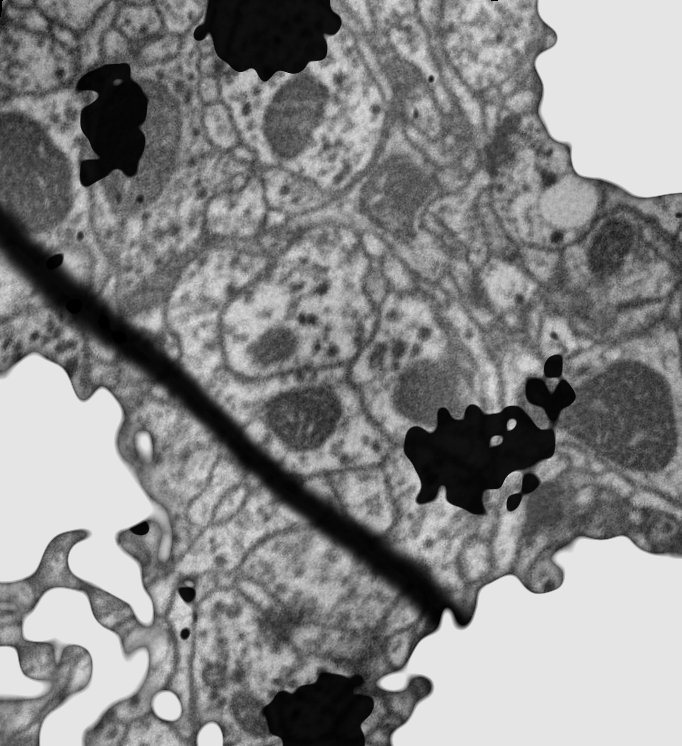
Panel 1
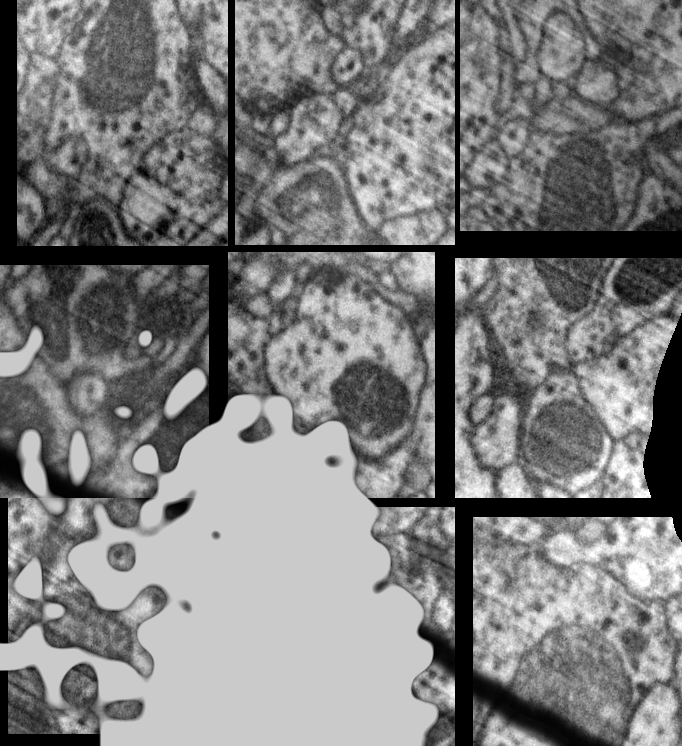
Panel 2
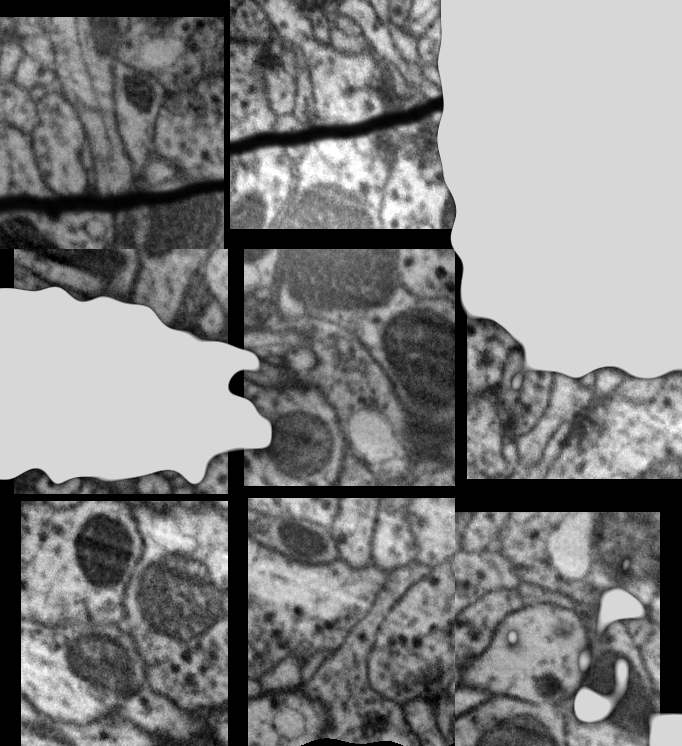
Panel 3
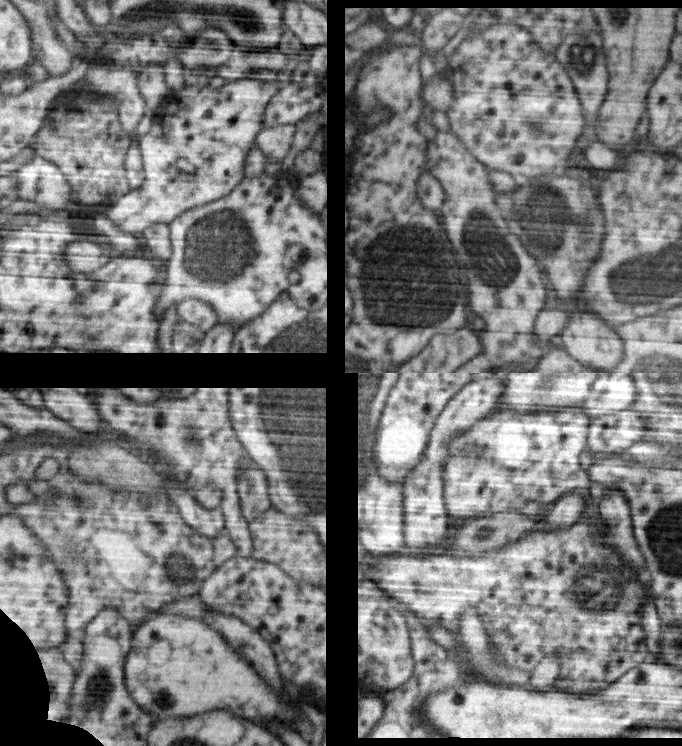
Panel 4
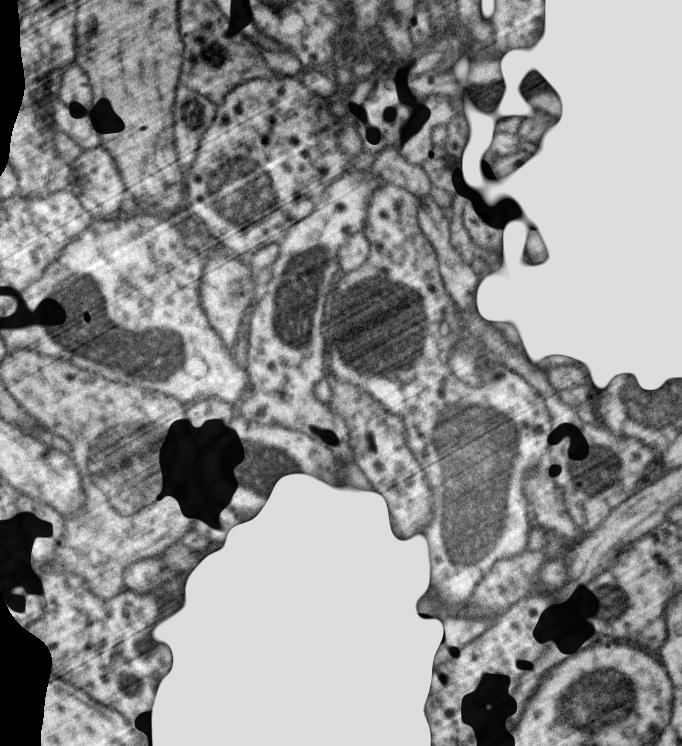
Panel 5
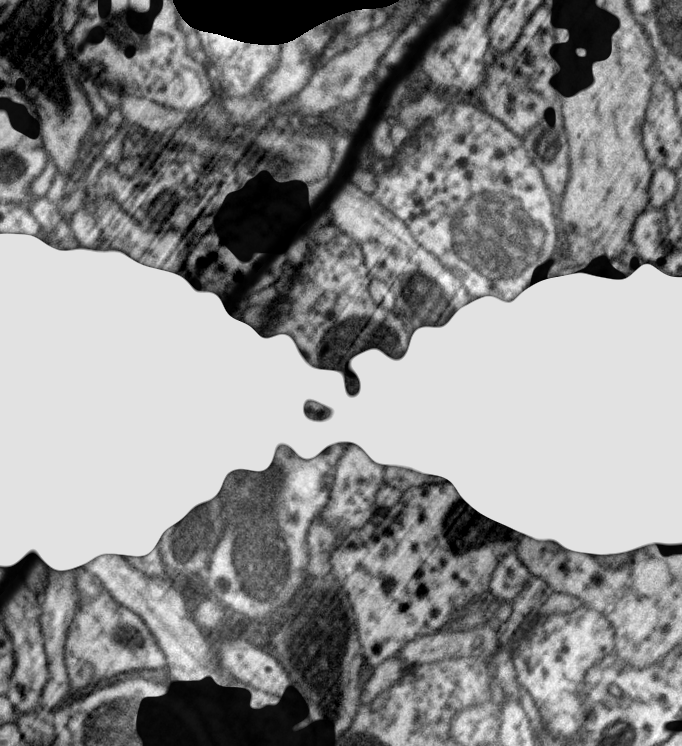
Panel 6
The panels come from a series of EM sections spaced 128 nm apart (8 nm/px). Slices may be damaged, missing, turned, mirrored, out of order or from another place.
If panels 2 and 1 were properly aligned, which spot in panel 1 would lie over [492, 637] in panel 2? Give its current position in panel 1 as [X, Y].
[174, 501]

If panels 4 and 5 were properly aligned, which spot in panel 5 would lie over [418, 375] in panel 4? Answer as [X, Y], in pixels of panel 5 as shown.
[391, 446]

